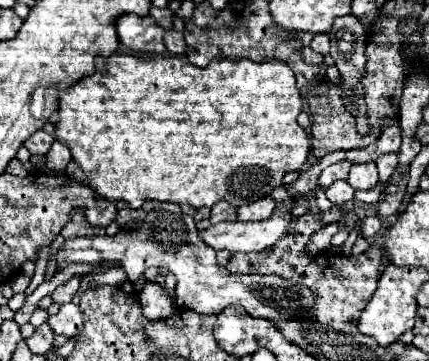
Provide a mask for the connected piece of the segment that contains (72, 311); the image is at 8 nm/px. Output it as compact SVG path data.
M63 304L59 308L59 312L55 316L49 316L49 326L53 328L55 334L63 334L67 338L71 336L77 336L83 328L83 316L81 316L81 310L79 306L75 304Z

